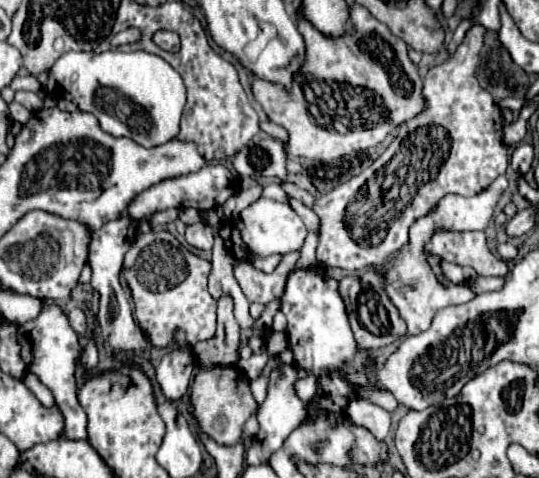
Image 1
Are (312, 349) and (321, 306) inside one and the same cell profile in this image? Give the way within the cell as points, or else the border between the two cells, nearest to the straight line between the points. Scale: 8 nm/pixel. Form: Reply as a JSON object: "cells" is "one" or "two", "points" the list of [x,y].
{"cells":"one","points":[[317,328]]}

